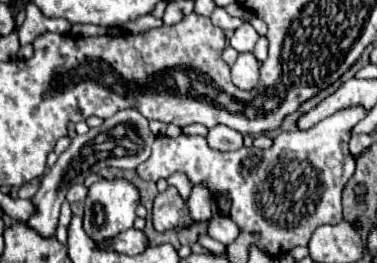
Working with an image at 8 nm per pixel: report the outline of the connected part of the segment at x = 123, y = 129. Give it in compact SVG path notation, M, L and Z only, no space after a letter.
M124 109L106 119L100 127L90 129L86 135L76 135L70 143L70 147L58 157L56 165L44 175L40 181L38 193L30 199L32 205L36 207L36 215L24 223L26 227L32 227L32 231L40 231L40 235L54 237L56 227L58 227L58 217L60 217L60 205L66 199L66 193L72 185L84 183L84 179L90 173L100 173L104 175L108 169L130 169L134 171L140 163L144 163L150 155L152 143L154 143L154 133L148 129L148 119L140 115L136 109Z

